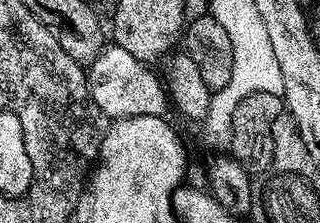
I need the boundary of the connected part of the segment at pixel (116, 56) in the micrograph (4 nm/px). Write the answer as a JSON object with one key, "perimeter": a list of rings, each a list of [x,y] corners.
{"perimeter":[[[118,45],[104,46],[103,51],[89,64],[87,90],[92,101],[107,114],[108,120],[128,119],[129,117],[166,116],[169,109],[169,95],[165,83],[150,71],[142,59],[133,57],[125,48]]]}

